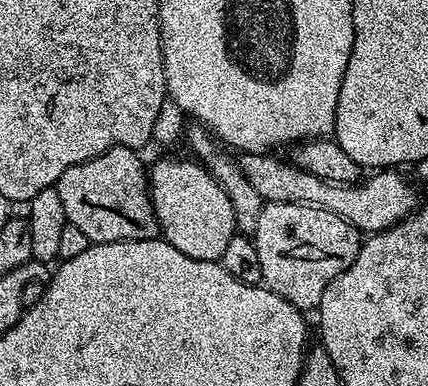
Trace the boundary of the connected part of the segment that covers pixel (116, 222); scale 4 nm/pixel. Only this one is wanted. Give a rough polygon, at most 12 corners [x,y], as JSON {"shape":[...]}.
{"shape":[[112,147],[60,175],[95,245],[158,237],[148,169]]}

